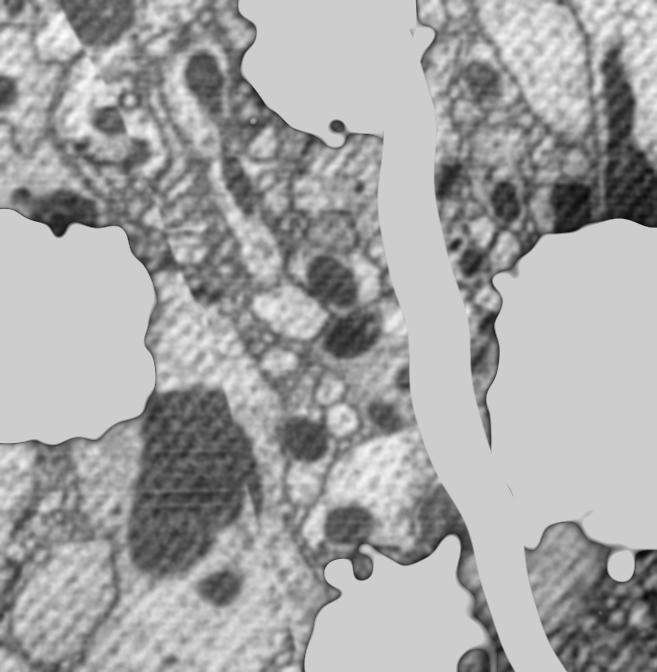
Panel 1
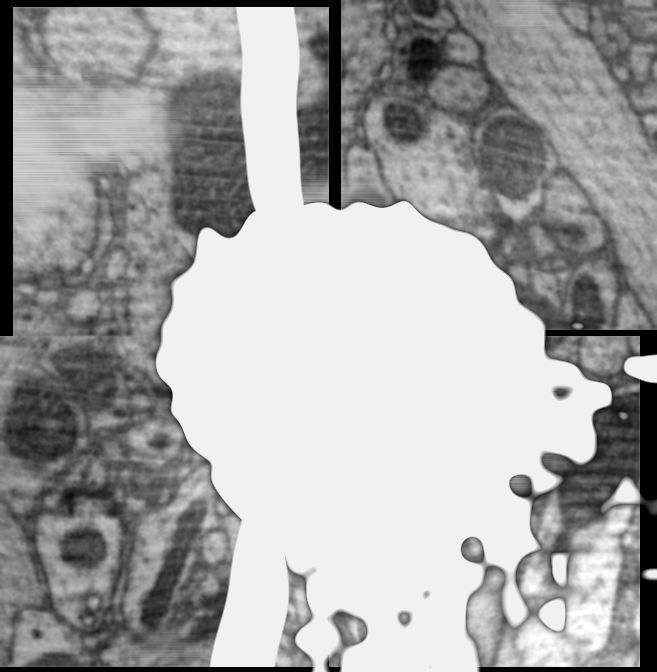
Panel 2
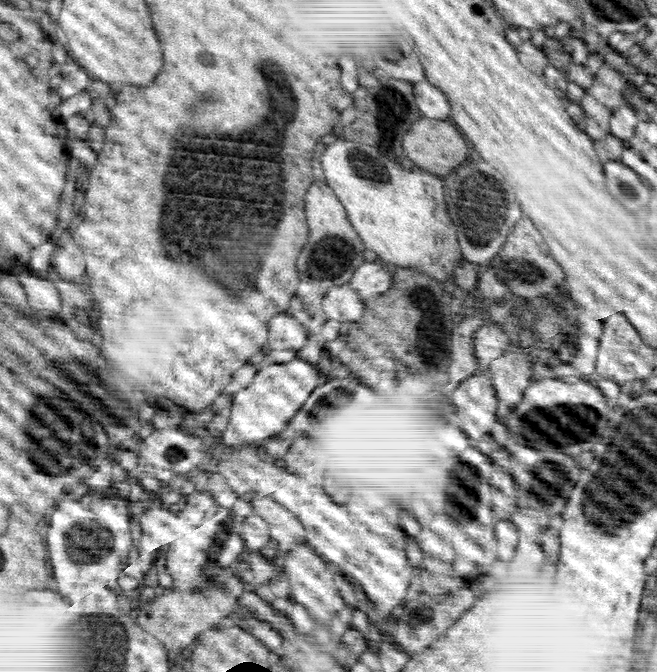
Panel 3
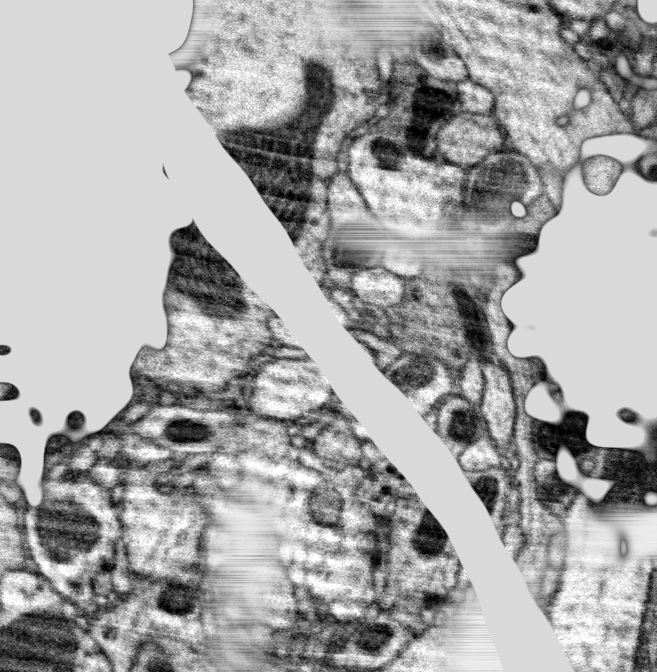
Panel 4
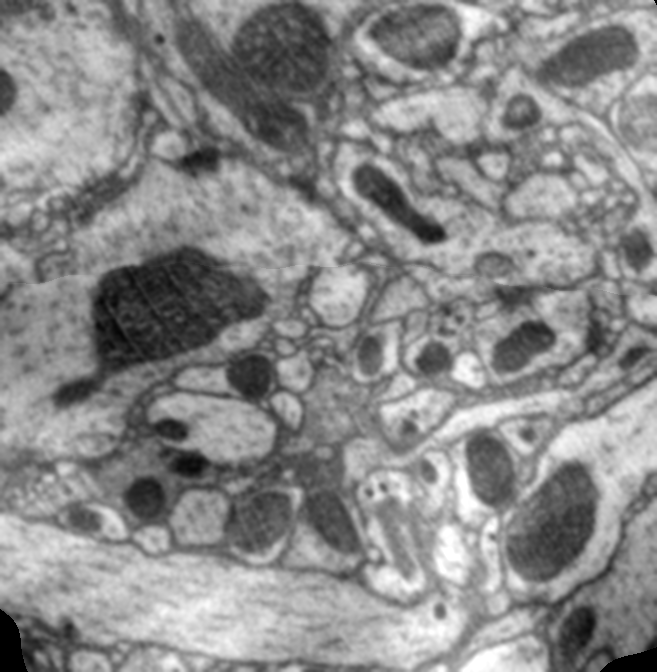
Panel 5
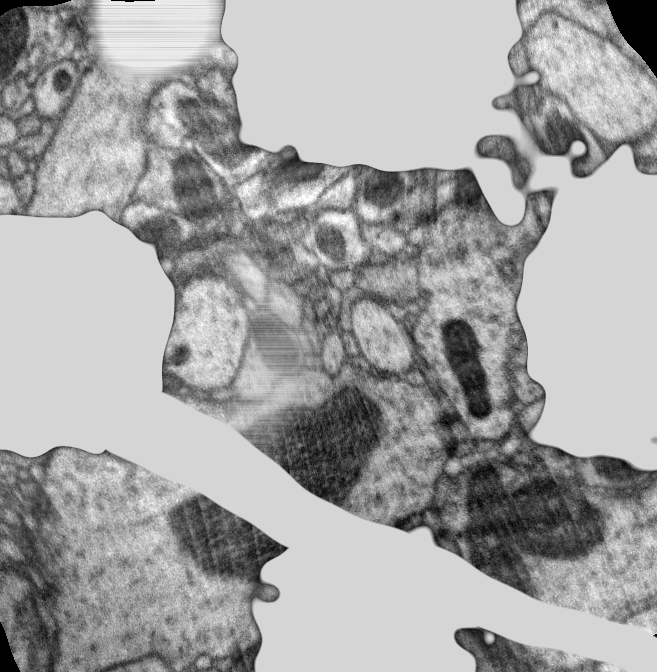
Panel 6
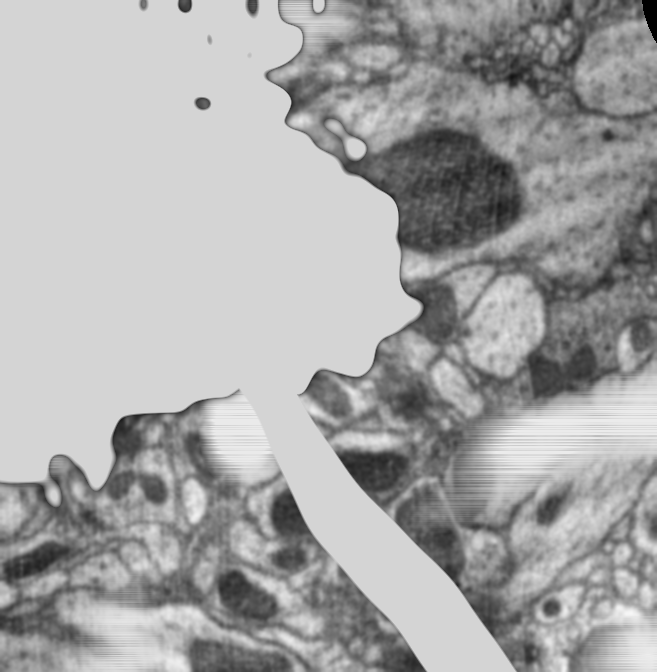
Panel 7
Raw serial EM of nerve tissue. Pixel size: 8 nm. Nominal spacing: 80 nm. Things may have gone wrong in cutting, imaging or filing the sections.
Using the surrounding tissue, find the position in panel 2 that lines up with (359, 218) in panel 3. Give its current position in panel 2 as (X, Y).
(387, 166)

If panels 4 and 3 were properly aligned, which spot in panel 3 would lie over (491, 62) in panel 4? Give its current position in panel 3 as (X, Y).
(442, 62)

